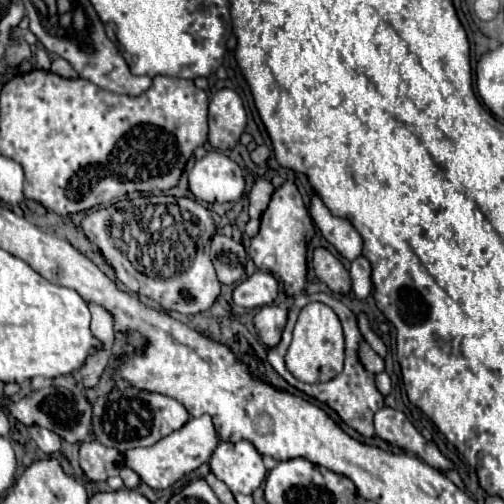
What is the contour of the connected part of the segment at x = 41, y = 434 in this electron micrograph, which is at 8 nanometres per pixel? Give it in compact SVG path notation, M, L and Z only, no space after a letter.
M31 426L29 434L45 454L53 454L53 452L61 450L61 438L55 432L51 432L43 426Z

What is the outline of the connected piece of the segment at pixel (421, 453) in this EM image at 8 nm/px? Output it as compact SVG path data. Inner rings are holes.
M389 406L381 408L375 414L375 432L379 438L417 454L423 462L443 474L453 468L453 462L437 448L437 444L427 442L399 410L393 410Z

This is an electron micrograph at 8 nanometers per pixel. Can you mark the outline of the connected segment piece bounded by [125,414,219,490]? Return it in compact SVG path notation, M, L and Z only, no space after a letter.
M207 414L199 416L199 418L191 418L187 420L179 430L171 432L169 436L161 438L157 444L149 446L149 448L133 448L125 452L125 466L129 466L133 472L137 472L137 476L141 478L143 484L147 484L153 490L165 490L169 486L173 486L181 476L193 472L195 468L199 468L201 464L205 464L209 460L209 456L213 454L213 450L217 448L219 438L215 434L213 422Z

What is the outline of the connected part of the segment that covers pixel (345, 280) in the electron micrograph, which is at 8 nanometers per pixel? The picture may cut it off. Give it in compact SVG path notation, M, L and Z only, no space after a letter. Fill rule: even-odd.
M317 248L313 252L313 268L315 276L329 286L335 294L349 294L351 292L351 278L341 260L337 260L329 250Z

